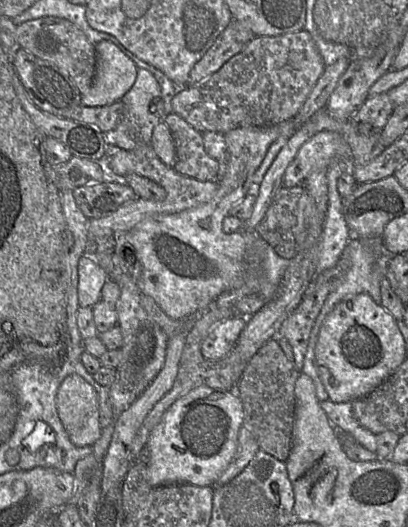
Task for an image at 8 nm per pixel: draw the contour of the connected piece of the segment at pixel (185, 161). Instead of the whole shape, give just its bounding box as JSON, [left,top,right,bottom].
[162,112,219,181]

